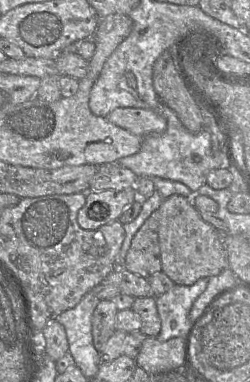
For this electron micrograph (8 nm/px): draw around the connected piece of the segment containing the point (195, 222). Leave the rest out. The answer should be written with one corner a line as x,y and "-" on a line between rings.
172,195
164,199
158,209
158,221
161,271
176,285
190,286
201,278
217,276
228,268
227,255
224,249
224,235
200,217
199,211
191,199
181,195

